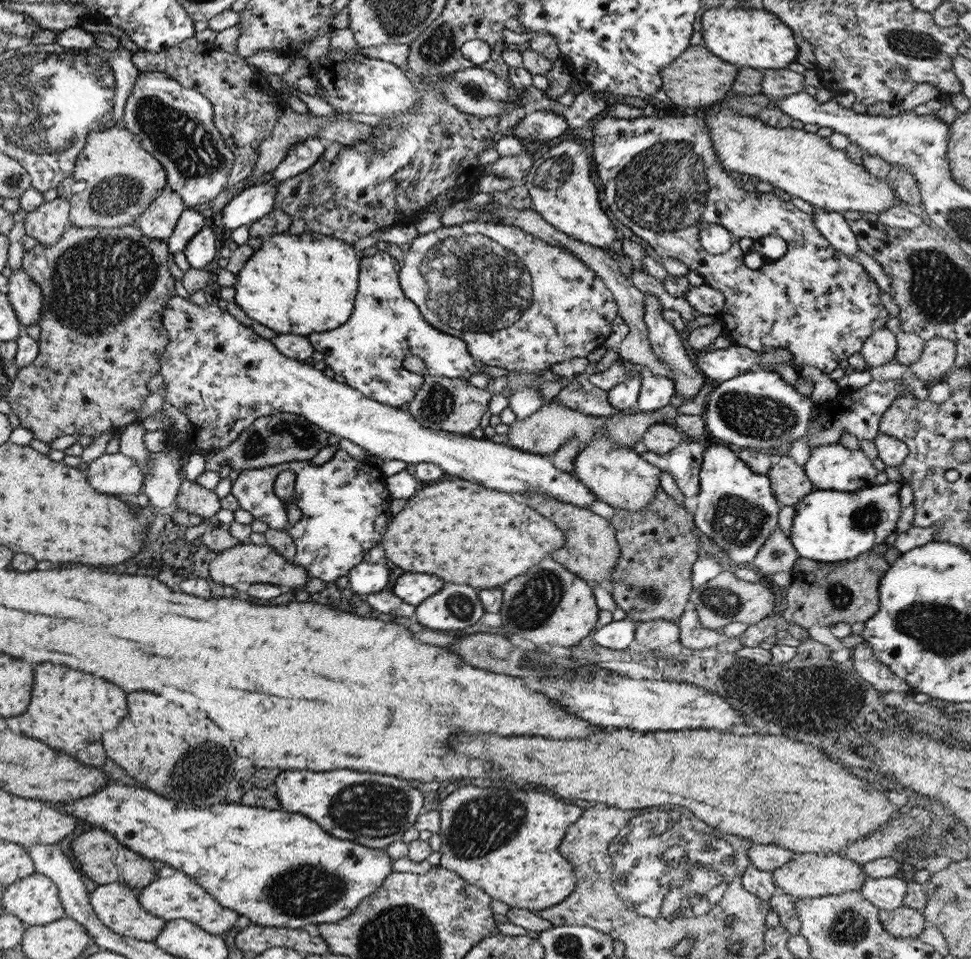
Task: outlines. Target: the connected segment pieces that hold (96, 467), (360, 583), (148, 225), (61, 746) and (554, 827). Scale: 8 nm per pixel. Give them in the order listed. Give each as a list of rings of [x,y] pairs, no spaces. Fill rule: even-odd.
[[[105,454],[87,463],[88,485],[101,494],[130,497],[141,491],[143,476],[138,466],[123,454]]]
[[[361,561],[346,574],[351,590],[356,594],[368,595],[379,592],[387,584],[387,568],[381,562]]]
[[[165,190],[139,215],[135,226],[150,239],[165,240],[185,209],[176,192]]]
[[[39,664],[33,670],[33,690],[27,712],[19,714],[17,730],[35,740],[45,740],[45,744],[57,752],[73,756],[77,750],[99,740],[103,730],[109,730],[117,720],[127,714],[125,694],[103,680],[89,674],[67,672],[61,666]],[[51,678],[51,684],[49,684]],[[97,702],[97,704],[91,704]]]
[[[461,786],[440,802],[439,828],[436,832],[441,839],[441,853],[438,866],[456,872],[467,884],[475,884],[492,900],[508,907],[539,911],[561,904],[575,886],[575,873],[570,864],[558,851],[559,840],[566,828],[575,822],[583,809],[565,804],[543,792],[521,792],[493,786]]]

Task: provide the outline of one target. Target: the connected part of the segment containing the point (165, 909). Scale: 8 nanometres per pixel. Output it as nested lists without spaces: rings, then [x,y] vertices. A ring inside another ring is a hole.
[[[168,865],[159,867],[157,876],[154,876],[146,887],[137,891],[137,901],[141,908],[153,916],[167,921],[179,918],[187,919],[201,930],[213,935],[219,935],[221,932],[229,930],[238,917],[236,912],[217,905],[217,901],[184,872],[179,872]]]

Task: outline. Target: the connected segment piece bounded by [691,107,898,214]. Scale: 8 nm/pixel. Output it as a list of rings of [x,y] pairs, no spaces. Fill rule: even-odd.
[[[710,107],[691,113],[703,119],[704,127],[710,134],[709,146],[727,173],[756,177],[760,182],[801,198],[803,202],[821,210],[877,214],[897,205],[896,194],[886,178],[879,180],[867,174],[864,165],[851,162],[844,150],[832,148],[827,137],[790,126],[767,126],[758,118],[741,116],[736,112],[716,112]]]

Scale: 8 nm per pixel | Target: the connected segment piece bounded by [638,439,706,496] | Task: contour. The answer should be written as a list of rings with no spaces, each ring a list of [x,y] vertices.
[[[696,439],[691,442],[681,441],[665,454],[643,451],[638,455],[660,471],[670,474],[683,496],[695,496],[699,490],[698,470],[705,447],[703,440]]]

